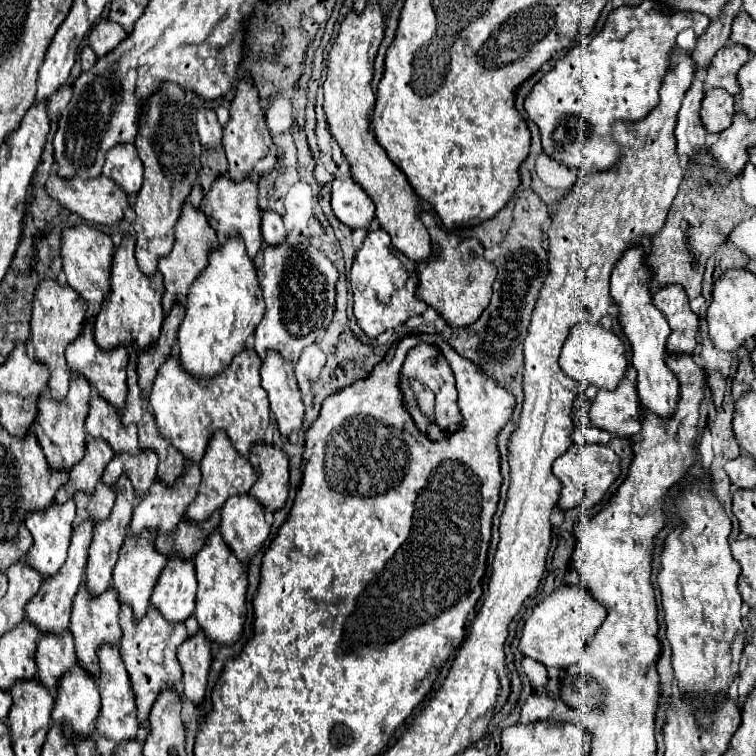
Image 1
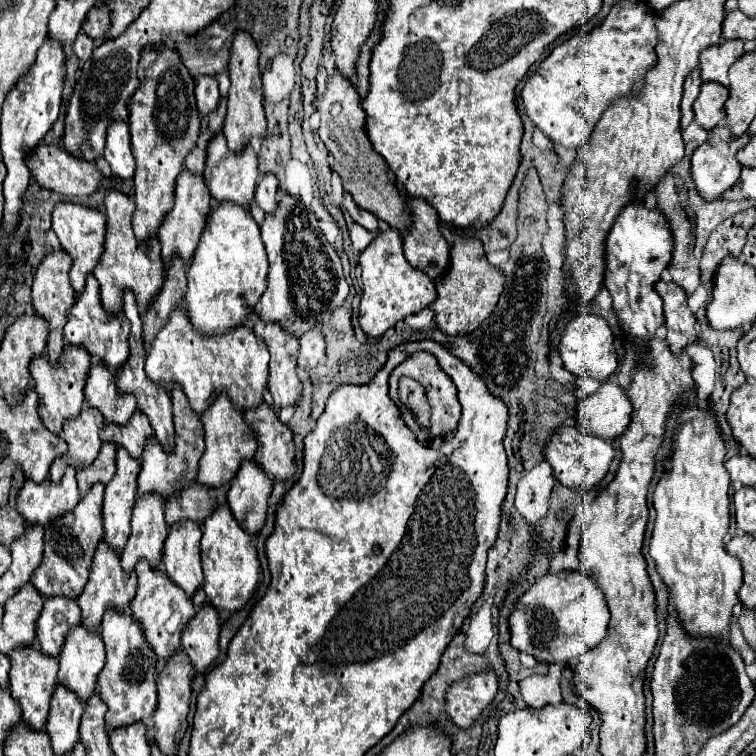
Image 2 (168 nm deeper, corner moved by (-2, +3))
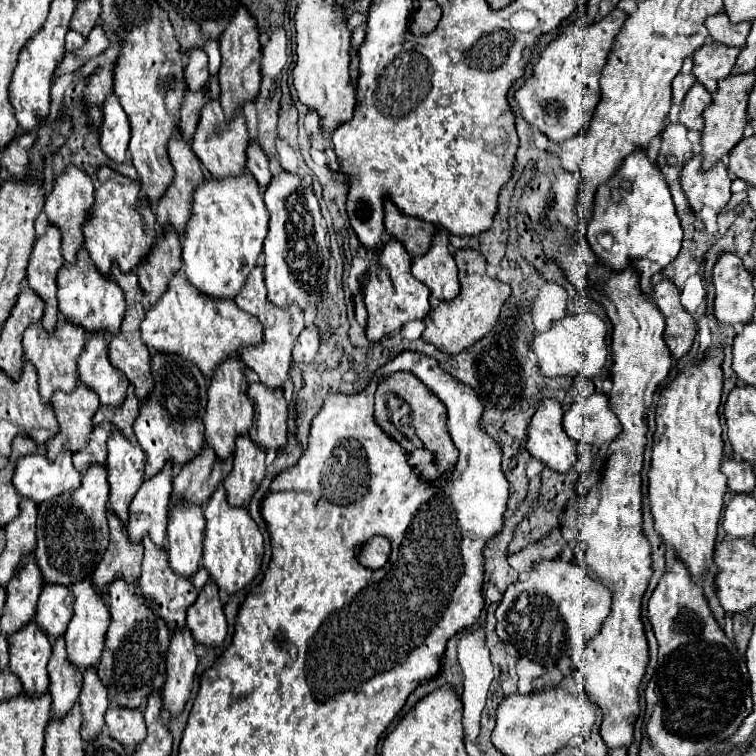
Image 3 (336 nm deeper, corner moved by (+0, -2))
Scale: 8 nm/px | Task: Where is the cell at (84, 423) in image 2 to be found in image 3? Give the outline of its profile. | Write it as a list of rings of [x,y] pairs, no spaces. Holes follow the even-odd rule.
[[[77,383],[73,393],[55,393],[51,397],[51,405],[59,421],[59,433],[57,437],[49,439],[47,459],[55,459],[61,449],[75,453],[85,447],[93,427],[91,419],[99,409],[99,397],[87,385]]]

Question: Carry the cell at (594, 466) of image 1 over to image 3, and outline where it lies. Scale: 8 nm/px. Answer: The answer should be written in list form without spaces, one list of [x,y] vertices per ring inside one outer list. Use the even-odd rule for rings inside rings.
[[[541,399],[527,425],[527,451],[553,471],[567,473],[577,461],[577,443],[563,433],[563,409],[555,399]]]

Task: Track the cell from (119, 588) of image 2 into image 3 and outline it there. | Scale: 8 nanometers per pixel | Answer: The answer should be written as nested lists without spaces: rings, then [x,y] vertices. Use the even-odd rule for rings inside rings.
[[[111,509],[107,511],[107,519],[111,531],[109,547],[103,553],[103,559],[93,575],[95,587],[103,593],[107,585],[119,575],[123,575],[127,583],[137,581],[141,575],[141,559],[143,559],[143,543],[133,545],[133,541],[129,541],[129,535],[125,533],[125,525]]]

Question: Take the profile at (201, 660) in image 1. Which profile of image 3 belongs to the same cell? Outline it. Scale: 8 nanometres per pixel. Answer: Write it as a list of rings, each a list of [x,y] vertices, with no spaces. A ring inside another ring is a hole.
[[[211,581],[199,591],[197,601],[187,609],[187,627],[197,643],[207,647],[221,645],[227,635],[227,619],[223,613],[223,603],[219,599],[219,589]]]

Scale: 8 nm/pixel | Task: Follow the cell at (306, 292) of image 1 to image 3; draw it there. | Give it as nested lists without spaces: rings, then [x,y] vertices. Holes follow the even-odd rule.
[[[281,169],[277,175],[273,175],[265,189],[265,205],[271,213],[269,233],[263,243],[267,297],[279,307],[297,303],[301,309],[305,309],[309,301],[321,301],[329,275],[331,255],[325,239],[327,227],[321,217],[319,201],[315,191],[305,185],[301,175]]]

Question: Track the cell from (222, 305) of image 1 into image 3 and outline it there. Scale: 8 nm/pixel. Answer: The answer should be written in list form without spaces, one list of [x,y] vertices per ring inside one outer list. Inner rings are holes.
[[[249,171],[235,177],[227,177],[227,179],[205,177],[203,183],[195,187],[191,217],[181,237],[183,269],[187,279],[199,291],[211,297],[235,297],[237,291],[241,291],[249,271],[257,265],[257,259],[259,259],[259,253],[263,251],[263,241],[267,235],[267,223],[269,223],[269,211],[265,209],[263,193],[257,185],[257,179]]]

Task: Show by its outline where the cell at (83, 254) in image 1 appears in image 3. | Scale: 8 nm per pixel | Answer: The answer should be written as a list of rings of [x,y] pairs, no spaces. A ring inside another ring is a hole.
[[[69,165],[57,179],[55,179],[55,187],[53,191],[47,195],[45,199],[45,207],[43,211],[47,213],[49,221],[61,231],[61,249],[63,249],[63,259],[73,263],[75,261],[75,255],[79,251],[79,247],[83,245],[83,223],[85,223],[85,217],[89,217],[89,209],[93,205],[93,193],[95,193],[95,187],[93,187],[93,181],[91,177],[75,167],[75,165]]]

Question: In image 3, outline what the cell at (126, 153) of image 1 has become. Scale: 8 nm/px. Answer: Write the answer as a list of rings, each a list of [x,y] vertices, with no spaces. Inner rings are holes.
[[[117,95],[107,97],[103,103],[103,125],[101,125],[101,147],[115,161],[123,163],[127,159],[127,145],[131,137],[129,117],[123,113]]]

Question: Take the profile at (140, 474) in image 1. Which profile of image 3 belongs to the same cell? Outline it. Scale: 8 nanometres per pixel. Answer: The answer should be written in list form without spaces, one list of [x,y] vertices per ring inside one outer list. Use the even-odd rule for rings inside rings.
[[[129,385],[127,397],[123,399],[123,403],[117,405],[117,407],[105,407],[105,405],[101,405],[97,409],[97,413],[93,415],[93,423],[111,421],[119,431],[123,431],[125,437],[133,437],[133,423],[135,423],[137,413],[139,413],[139,399],[135,395],[133,385]]]

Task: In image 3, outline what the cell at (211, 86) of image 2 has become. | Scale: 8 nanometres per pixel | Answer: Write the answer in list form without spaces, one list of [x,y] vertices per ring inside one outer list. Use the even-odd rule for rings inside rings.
[[[199,47],[189,49],[187,53],[187,65],[185,65],[185,83],[191,91],[203,89],[209,79],[207,71],[207,53]]]

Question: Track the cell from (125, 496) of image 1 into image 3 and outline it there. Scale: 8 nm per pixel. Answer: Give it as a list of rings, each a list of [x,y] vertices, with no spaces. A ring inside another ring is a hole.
[[[117,429],[107,441],[107,451],[107,469],[111,485],[109,507],[125,523],[129,517],[129,505],[143,483],[145,453],[135,441],[123,437],[123,433]]]

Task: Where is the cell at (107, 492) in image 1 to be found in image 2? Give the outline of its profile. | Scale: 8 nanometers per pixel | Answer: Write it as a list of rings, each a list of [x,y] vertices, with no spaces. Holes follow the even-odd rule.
[[[103,444],[93,466],[77,472],[77,484],[79,484],[81,496],[85,496],[95,484],[111,482],[111,476],[115,476],[115,454],[117,454],[115,444]]]

